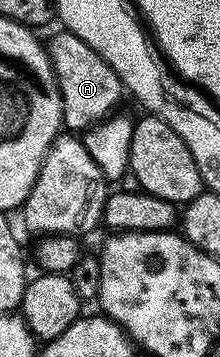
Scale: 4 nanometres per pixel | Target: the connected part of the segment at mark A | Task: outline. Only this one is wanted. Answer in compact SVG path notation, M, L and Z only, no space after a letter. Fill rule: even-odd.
M68 30L60 31L47 40L47 47L49 61L53 64L57 85L61 91L61 123L70 133L84 134L101 120L114 115L116 108L113 107L120 102L121 96L123 97L121 80L115 70L111 70L111 66L107 66L107 62L103 62L103 58L99 58L99 54L95 54L95 50L87 46L87 42L83 42L83 38Z

